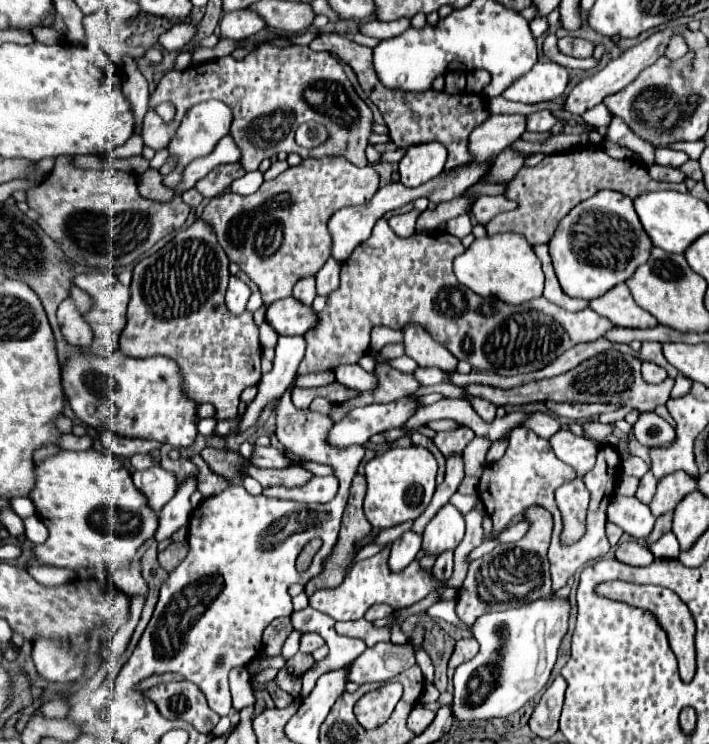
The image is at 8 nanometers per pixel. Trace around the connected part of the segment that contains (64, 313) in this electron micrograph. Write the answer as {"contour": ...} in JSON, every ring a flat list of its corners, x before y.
{"contour":[[71,298,63,300,59,310,57,310,57,320,59,320,59,326,61,326,61,332,65,336,65,340,75,346,75,348,89,348,91,346,91,340,93,340,93,332,91,328,87,326,87,322,83,320,83,316,77,312,75,304]]}

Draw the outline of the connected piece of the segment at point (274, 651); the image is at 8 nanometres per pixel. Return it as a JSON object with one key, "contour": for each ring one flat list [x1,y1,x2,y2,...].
{"contour":[[289,618,273,620,263,634,263,654,265,656,279,656,283,642,291,634,291,630,293,630,293,626,291,626]]}

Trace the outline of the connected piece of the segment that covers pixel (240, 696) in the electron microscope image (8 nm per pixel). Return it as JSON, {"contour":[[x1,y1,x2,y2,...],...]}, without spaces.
{"contour":[[245,668,231,670,229,684,231,684,232,705,237,711,245,706,254,705,256,699]]}

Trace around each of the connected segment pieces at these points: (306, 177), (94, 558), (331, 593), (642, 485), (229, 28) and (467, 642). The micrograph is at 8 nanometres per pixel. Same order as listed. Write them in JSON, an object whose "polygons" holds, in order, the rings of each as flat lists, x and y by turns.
{"polygons":[[[307,158,299,166,287,168,277,178,263,182,255,194,239,196,233,192,223,192,211,198,211,202,203,210,201,220,211,226,227,258,235,262,241,268,241,272,245,272,251,278,251,282,259,286,263,302,271,304,279,298,291,296,291,290,297,280,315,276,317,270,323,266,323,262,327,262,332,248,332,238,327,234,327,222,331,214,335,214,335,210,367,202,377,188,379,188,379,174,371,166,357,168,351,166,351,162,347,162,345,158,321,158,321,160]],[[93,448,75,452,75,450,59,450,55,456,41,460,35,466,35,486,29,494,39,520,47,526,49,538,35,546,37,560,49,566,61,566,75,570,81,578,89,578,91,572,109,570,111,574,127,568,135,558,139,546,151,538,159,526,157,514,147,506,147,498,133,486,131,472,127,466,109,452,97,452]],[[389,544,385,546,383,554,376,554,367,558,367,560,361,560,357,562,351,572,347,574,347,578,337,586,337,588,325,588,325,590,317,590,311,598,309,598,309,606,319,610,319,612,325,612,329,614,333,620,337,622,345,622,345,620,359,620,363,618,363,614,367,612,369,606,373,604,389,604,393,610,399,610,399,608,407,608,419,600,423,600,429,592,437,590,441,592,441,600,449,600,449,598,455,598,457,596,457,590,451,590,446,586,446,581,435,582,431,572,425,572,419,568,419,562,413,560,403,572,392,573,387,566,387,560,383,558,389,558]],[[647,472,641,482,639,482,639,490,637,490,637,498,643,502,643,504,649,504,653,494,655,494,655,486,657,486,657,480,651,472]],[[247,8,247,10,237,10,237,12,223,14,223,20,221,20,219,28,221,28,223,38,243,40,243,38,249,38,249,36,257,34,259,30,267,28,267,24,263,22,263,18,259,14,255,14,253,10]],[[463,638,455,644,455,652,449,660,449,668,455,670,459,664,463,662,469,662,471,658,475,658,475,654,479,652,479,644,475,642,475,638]]]}

